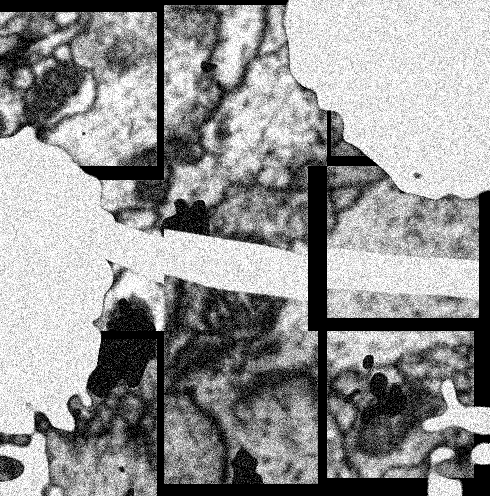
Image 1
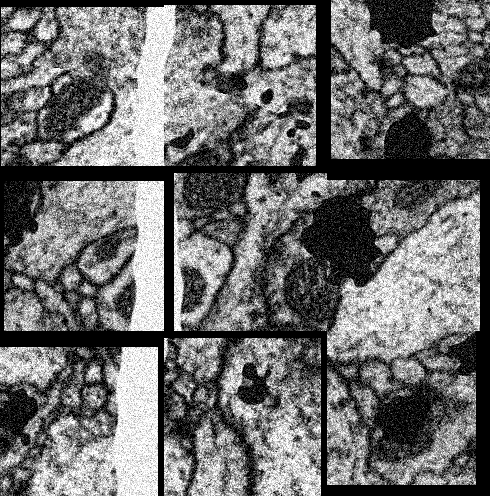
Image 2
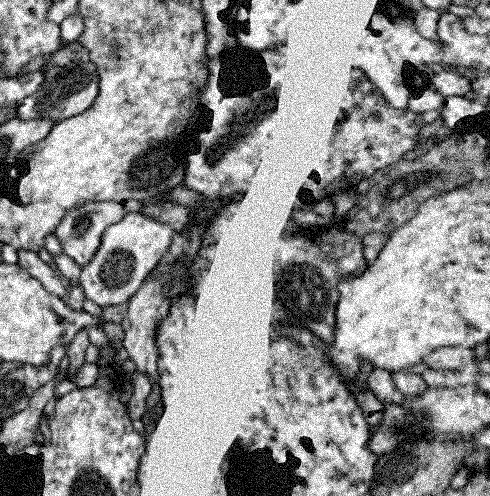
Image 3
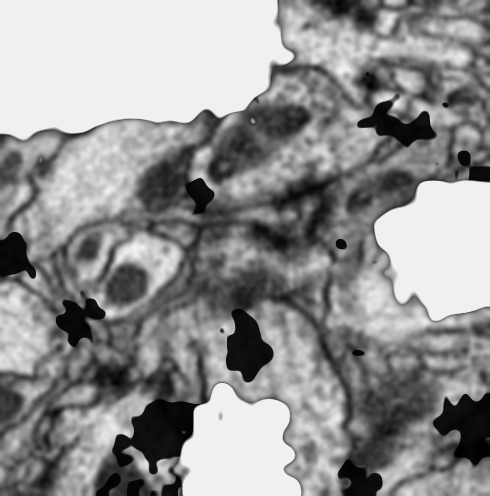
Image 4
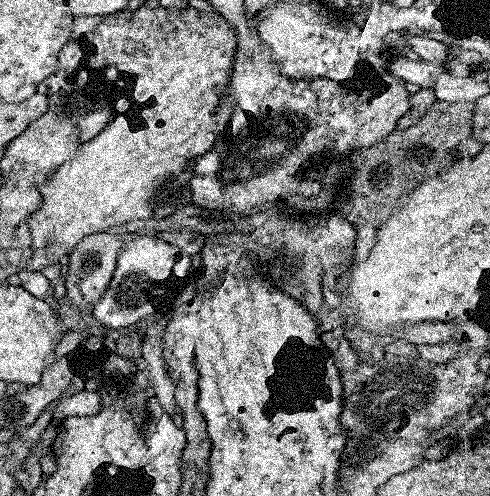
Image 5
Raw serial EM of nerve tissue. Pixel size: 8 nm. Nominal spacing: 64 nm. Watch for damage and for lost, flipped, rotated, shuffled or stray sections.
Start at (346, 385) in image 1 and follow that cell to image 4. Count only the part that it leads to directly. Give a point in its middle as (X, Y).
(375, 360)

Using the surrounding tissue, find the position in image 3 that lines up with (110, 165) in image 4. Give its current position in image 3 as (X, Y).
(102, 147)

